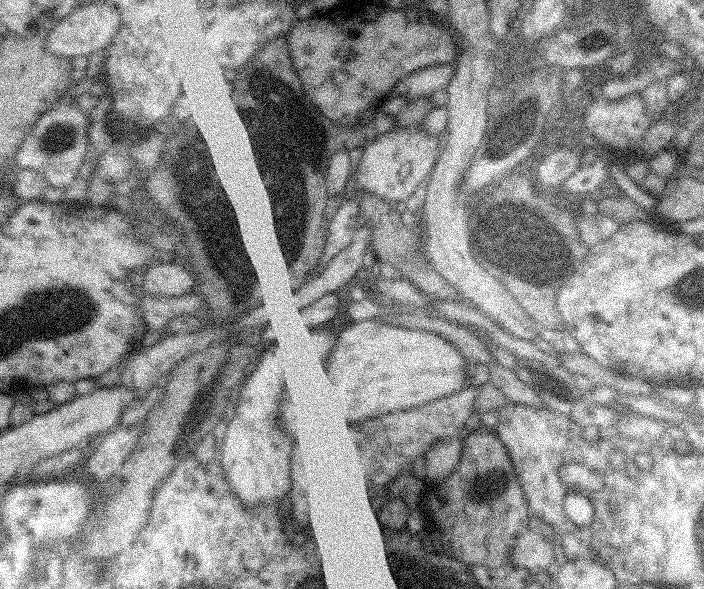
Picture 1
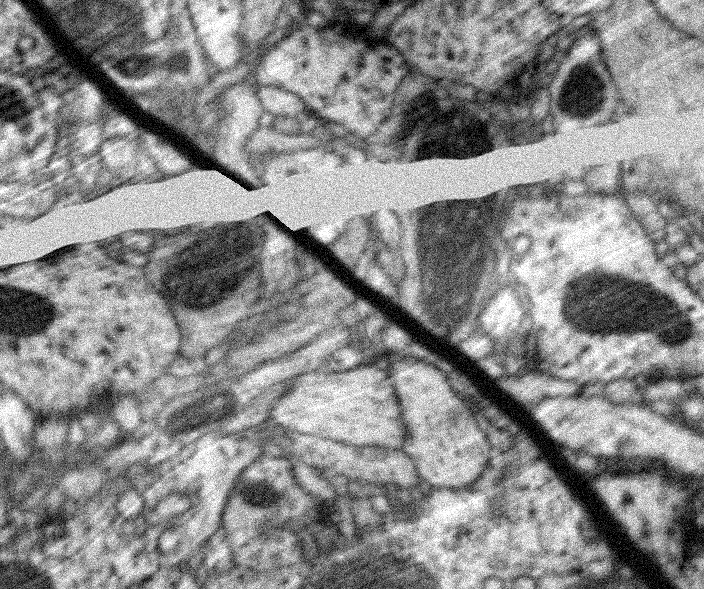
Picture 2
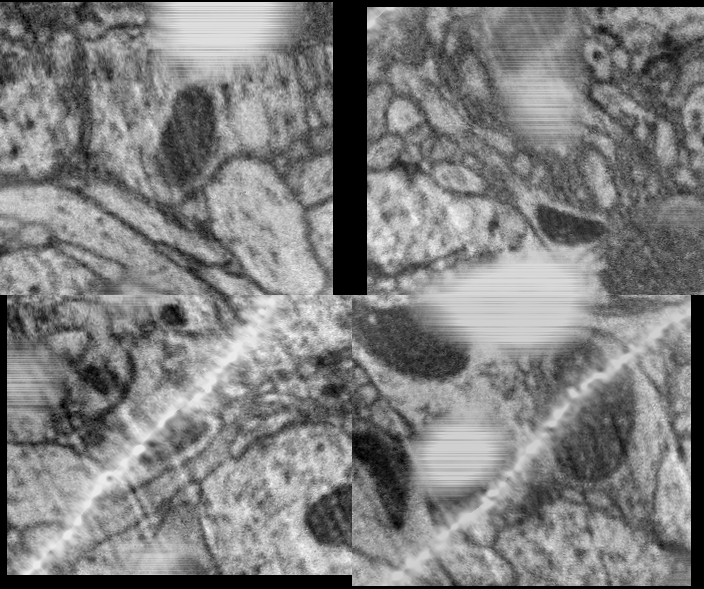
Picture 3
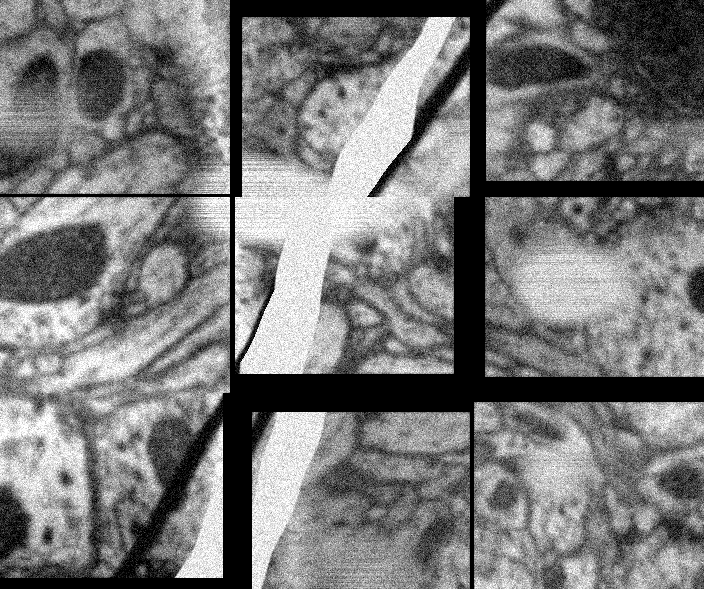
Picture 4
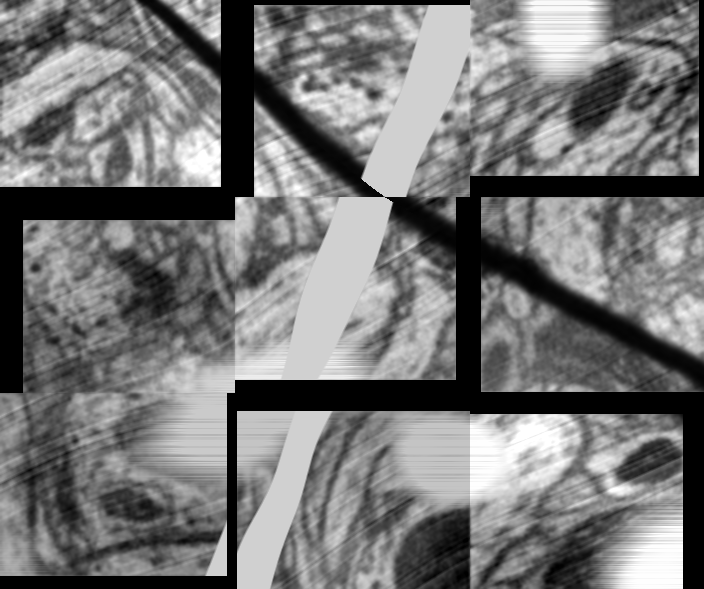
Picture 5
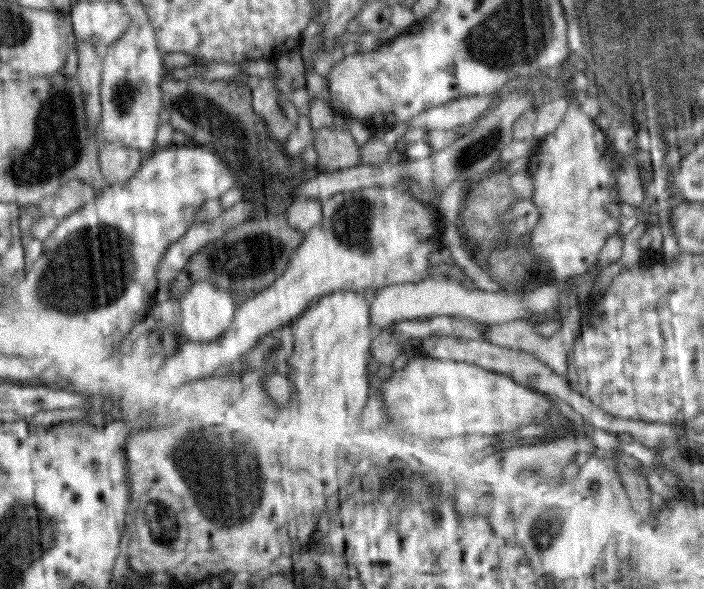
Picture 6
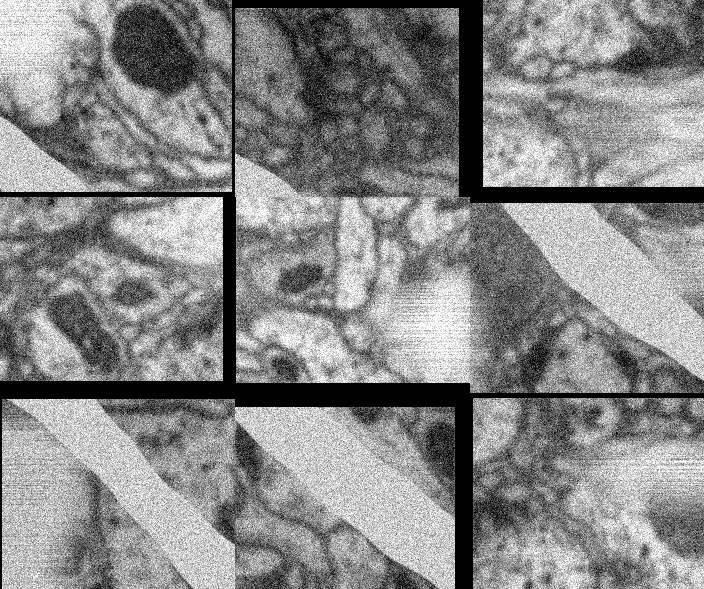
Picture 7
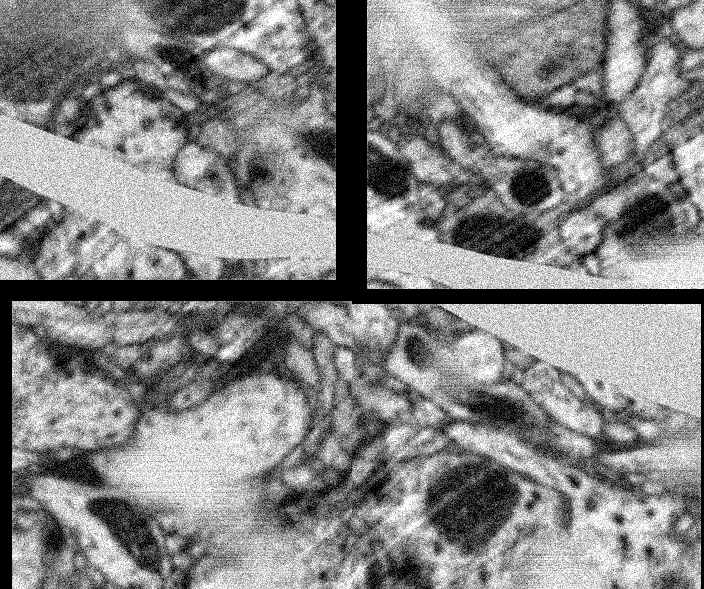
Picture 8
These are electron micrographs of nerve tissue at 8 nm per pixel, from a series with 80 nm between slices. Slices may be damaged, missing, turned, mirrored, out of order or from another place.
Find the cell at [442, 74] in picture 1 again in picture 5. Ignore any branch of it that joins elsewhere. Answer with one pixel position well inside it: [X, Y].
[517, 203]

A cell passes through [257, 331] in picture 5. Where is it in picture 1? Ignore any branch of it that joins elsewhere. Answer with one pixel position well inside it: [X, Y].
[254, 458]

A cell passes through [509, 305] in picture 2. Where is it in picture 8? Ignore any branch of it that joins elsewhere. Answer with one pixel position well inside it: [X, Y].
[481, 356]

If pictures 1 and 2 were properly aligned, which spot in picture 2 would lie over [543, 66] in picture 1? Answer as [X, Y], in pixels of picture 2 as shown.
[168, 86]

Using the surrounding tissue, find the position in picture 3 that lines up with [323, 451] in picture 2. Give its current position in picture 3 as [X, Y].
[31, 428]

